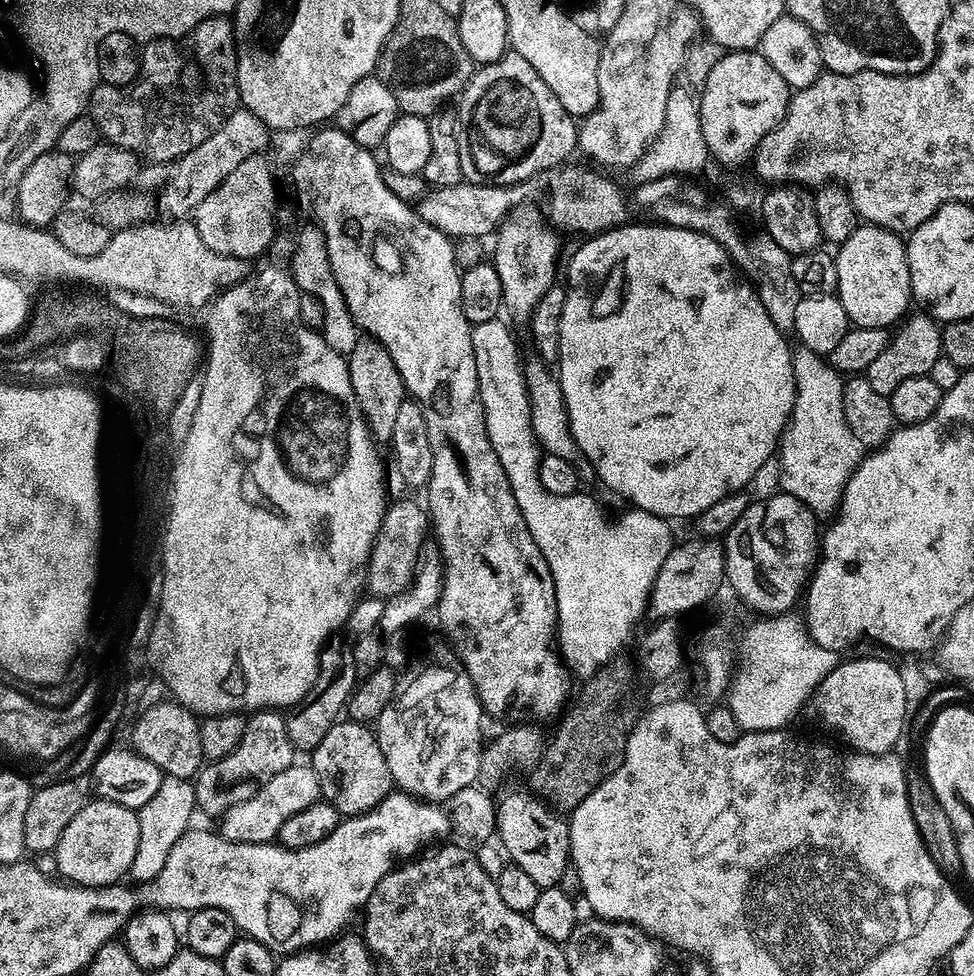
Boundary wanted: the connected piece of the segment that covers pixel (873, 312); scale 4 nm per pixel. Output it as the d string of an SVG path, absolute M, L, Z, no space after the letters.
M857 226L854 234L839 245L835 257L838 266L836 292L855 327L891 329L909 311L908 304L913 303L913 298L908 250L897 233L875 226Z

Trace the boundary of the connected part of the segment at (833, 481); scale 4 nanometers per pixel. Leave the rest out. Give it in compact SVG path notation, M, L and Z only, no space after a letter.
M803 345L793 349L792 369L796 398L792 416L778 445L778 486L781 491L802 501L816 515L833 515L843 500L845 487L868 450L846 421L845 377L823 355Z

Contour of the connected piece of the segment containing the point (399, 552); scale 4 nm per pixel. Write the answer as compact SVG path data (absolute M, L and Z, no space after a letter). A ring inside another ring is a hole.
M400 500L385 509L380 532L372 545L366 565L366 588L373 597L394 599L409 589L419 569L420 554L429 532L430 517L421 503L419 505L412 500Z

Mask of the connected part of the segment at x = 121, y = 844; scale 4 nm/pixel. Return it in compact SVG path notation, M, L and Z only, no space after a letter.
M99 798L89 799L74 814L70 826L62 830L54 853L56 868L65 881L82 888L108 888L131 873L134 854L138 854L140 817L137 809Z

